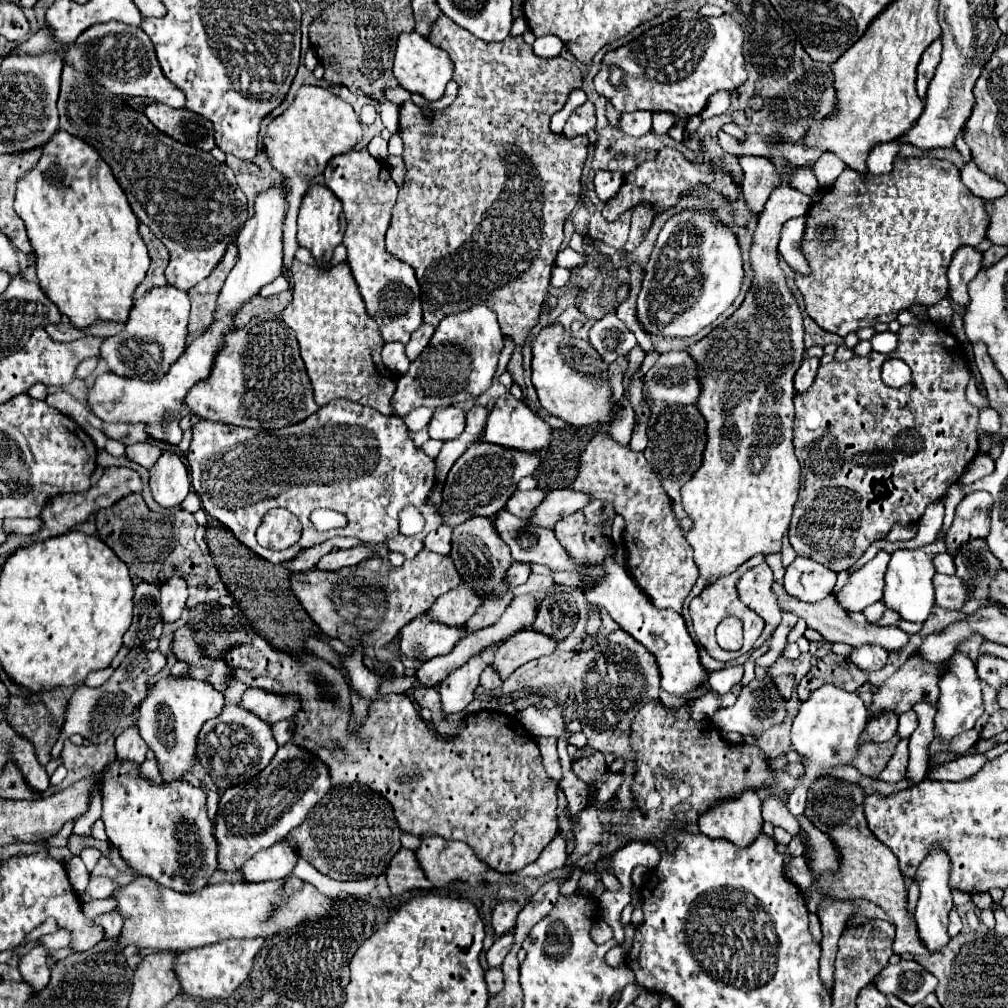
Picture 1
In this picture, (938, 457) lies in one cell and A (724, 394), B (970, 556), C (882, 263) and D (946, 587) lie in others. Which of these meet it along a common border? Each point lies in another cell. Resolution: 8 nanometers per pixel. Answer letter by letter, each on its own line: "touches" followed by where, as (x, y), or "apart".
A: touches (797, 461)
B: apart
C: touches (919, 305)
D: apart

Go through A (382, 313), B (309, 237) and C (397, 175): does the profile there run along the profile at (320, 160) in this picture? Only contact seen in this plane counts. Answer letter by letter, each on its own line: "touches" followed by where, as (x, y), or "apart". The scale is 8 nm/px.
A: touches (336, 155)
B: touches (296, 218)
C: apart

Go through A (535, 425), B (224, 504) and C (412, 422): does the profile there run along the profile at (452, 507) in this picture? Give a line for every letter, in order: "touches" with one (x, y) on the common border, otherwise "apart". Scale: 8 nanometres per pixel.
A: touches (510, 448)
B: touches (439, 516)
C: apart

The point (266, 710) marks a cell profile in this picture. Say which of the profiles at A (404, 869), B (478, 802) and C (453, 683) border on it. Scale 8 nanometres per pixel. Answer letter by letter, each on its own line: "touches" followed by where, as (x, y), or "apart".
A: apart
B: touches (282, 695)
C: apart

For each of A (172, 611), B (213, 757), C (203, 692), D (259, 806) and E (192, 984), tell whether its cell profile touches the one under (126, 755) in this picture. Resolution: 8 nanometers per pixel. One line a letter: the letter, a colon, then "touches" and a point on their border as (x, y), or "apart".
A: apart
B: apart
C: touches (142, 737)
D: apart
E: apart

